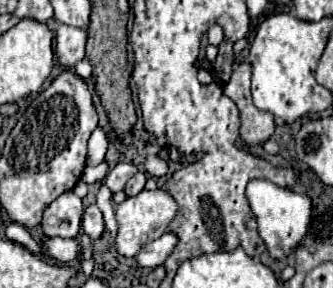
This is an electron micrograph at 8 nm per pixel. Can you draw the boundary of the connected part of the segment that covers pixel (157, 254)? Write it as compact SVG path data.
M164 233L156 241L142 247L142 251L136 255L138 265L148 267L148 269L162 265L166 261L166 257L172 253L172 249L176 247L176 243L178 243L178 237L174 233Z

